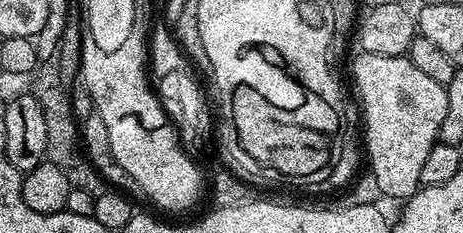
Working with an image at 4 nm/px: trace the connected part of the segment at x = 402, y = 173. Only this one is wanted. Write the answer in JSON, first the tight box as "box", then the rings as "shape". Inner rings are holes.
{"box":[353,51,447,200],"shape":[[[361,51],[353,63],[353,79],[365,114],[364,154],[369,154],[368,170],[379,181],[386,200],[409,199],[422,186],[421,170],[427,153],[438,143],[439,125],[447,114],[447,93],[439,81],[431,81],[405,55],[379,57]]]}

